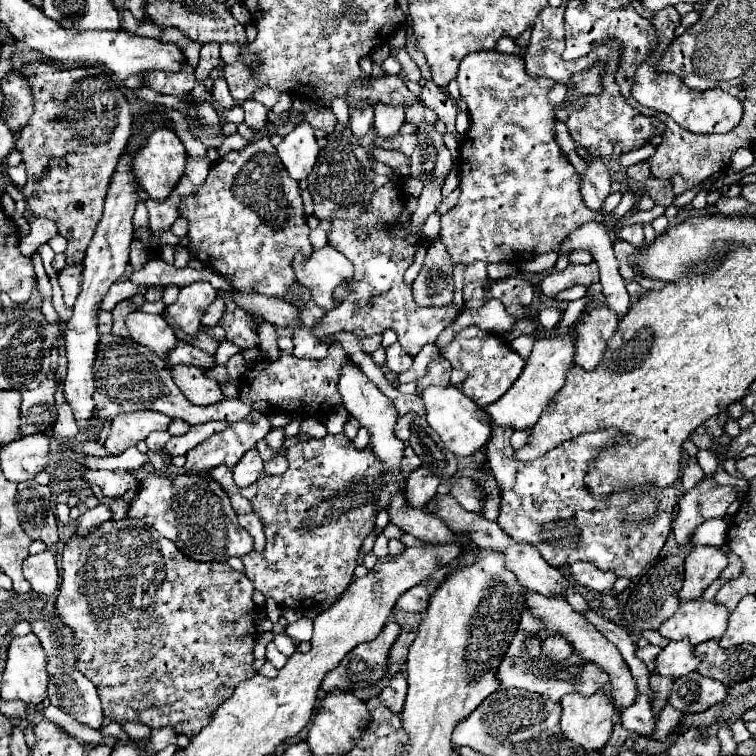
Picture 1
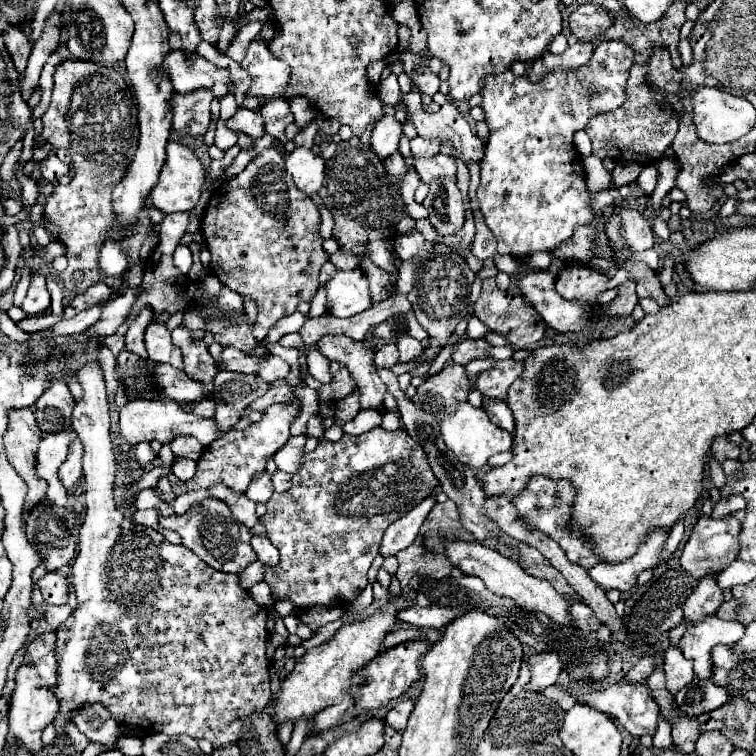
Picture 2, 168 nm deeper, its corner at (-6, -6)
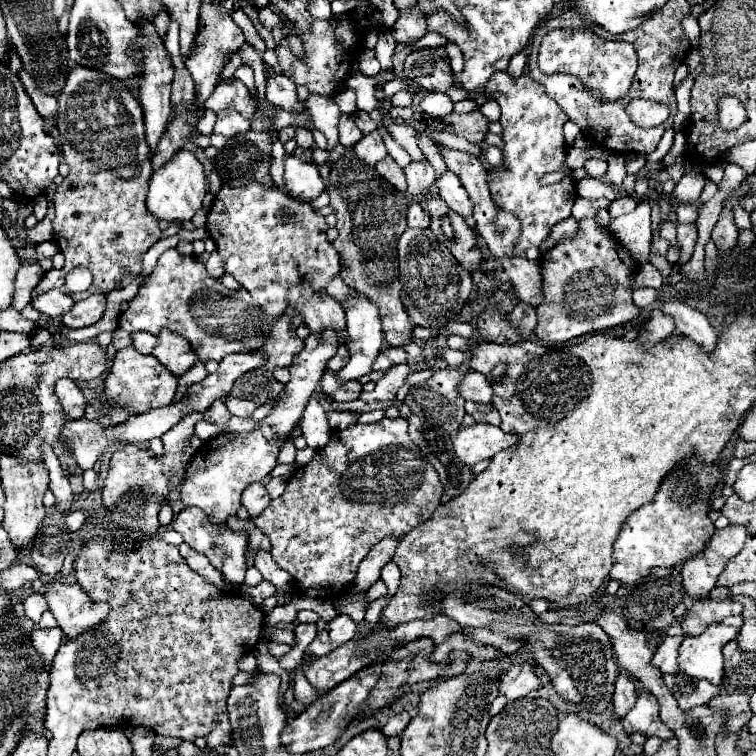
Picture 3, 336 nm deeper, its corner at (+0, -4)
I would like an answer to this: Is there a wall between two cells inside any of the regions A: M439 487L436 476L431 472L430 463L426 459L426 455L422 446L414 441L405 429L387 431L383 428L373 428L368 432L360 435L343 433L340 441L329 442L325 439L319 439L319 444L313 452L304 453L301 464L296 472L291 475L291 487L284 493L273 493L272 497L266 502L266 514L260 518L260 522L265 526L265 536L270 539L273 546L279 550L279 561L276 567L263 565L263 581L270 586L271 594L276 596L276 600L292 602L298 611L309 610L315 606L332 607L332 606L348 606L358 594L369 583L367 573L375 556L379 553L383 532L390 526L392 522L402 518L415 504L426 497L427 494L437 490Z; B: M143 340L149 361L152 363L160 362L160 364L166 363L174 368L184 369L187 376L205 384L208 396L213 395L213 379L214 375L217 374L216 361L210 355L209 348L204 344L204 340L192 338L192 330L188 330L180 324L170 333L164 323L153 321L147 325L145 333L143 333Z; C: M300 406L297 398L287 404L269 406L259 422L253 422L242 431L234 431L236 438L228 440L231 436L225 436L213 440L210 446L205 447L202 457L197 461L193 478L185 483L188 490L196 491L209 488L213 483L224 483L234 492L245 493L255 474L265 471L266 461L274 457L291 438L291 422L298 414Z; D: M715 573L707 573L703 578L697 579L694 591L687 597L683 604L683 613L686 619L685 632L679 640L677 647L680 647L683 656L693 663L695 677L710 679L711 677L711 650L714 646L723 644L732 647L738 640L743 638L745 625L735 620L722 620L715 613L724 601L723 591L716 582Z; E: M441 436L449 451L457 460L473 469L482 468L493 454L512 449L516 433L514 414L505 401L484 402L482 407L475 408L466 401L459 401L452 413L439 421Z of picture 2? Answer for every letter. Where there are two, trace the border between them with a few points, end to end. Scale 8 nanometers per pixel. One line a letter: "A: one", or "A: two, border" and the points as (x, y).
A: one
B: two, border (171, 333), (171, 341), (181, 351), (184, 368)
C: one
D: two, border (714, 615), (706, 615), (697, 622), (686, 622)
E: two, border (483, 406), (489, 419), (513, 436)

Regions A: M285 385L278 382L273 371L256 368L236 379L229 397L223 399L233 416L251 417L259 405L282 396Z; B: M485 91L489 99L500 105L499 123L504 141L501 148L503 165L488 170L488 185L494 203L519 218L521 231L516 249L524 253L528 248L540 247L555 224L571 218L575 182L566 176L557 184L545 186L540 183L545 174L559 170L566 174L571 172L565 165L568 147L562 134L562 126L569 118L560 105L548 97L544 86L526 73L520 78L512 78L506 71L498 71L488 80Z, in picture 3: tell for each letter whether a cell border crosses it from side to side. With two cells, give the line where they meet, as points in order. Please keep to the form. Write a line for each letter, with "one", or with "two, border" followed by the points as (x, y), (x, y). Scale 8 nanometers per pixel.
A: two, border (229, 397), (244, 398), (259, 404)
B: one

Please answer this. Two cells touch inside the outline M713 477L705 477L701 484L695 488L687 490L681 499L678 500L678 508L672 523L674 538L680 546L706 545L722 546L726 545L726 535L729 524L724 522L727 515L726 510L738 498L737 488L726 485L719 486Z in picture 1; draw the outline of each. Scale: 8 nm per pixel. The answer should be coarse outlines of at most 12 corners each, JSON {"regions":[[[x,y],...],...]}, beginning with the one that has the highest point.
{"regions":[[[713,477],[678,500],[672,523],[680,546],[691,546],[703,522],[723,518],[737,488]],[[723,518],[703,522],[691,545],[726,545],[729,524]]]}

